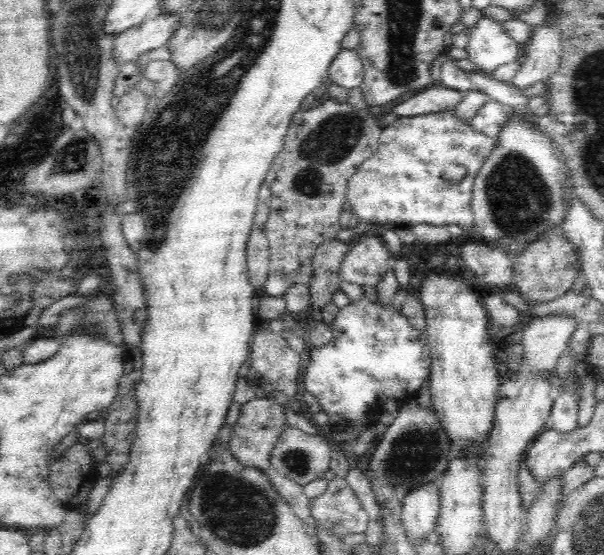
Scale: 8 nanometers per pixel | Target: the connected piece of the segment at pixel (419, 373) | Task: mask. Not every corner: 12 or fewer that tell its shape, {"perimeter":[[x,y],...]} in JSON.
{"perimeter":[[363,296],[310,348],[305,391],[359,425],[430,375],[426,330]]}

